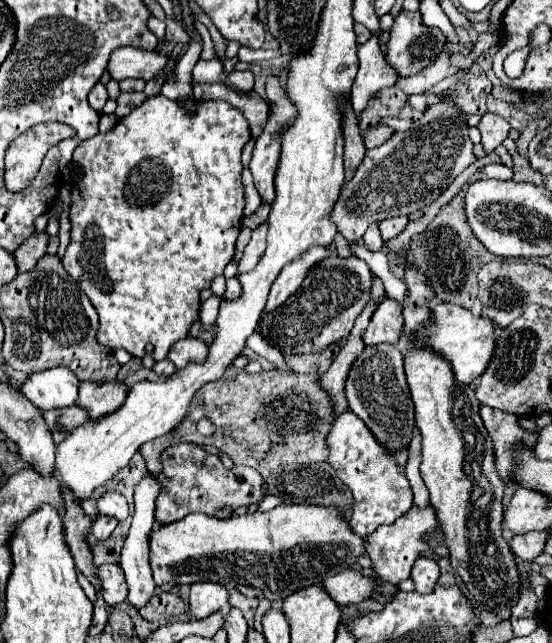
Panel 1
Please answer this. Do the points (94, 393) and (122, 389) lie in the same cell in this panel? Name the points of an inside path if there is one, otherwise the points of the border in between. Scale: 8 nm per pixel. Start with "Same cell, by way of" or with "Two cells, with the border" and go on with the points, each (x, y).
Same cell, by way of (108, 389)

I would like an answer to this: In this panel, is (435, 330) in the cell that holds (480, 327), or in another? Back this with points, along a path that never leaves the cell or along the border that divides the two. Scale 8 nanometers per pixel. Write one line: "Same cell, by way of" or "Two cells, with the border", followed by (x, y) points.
Same cell, by way of (459, 336)

